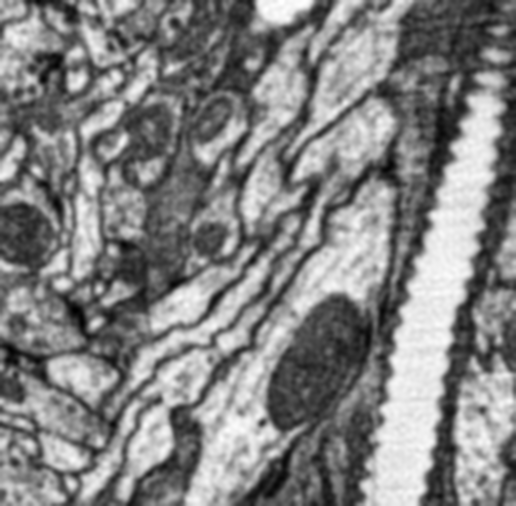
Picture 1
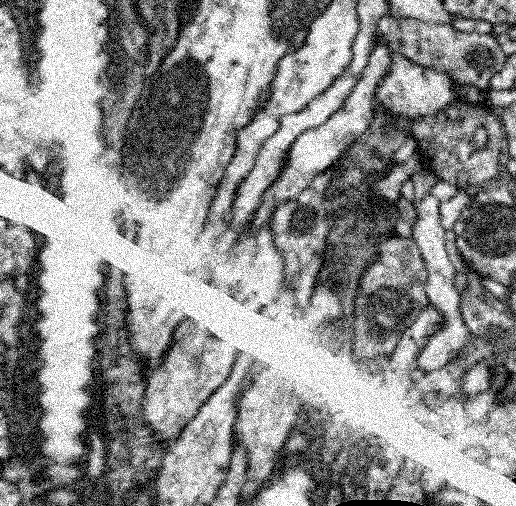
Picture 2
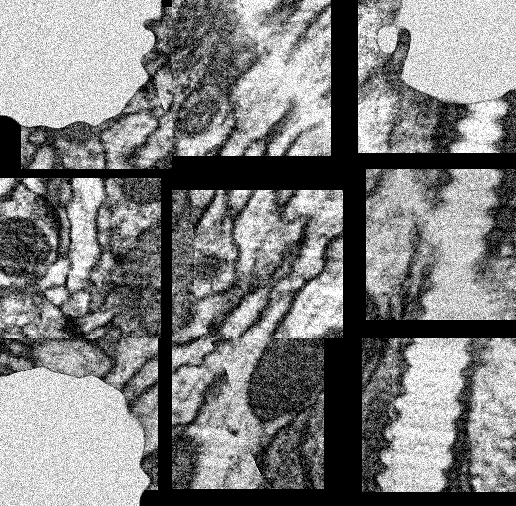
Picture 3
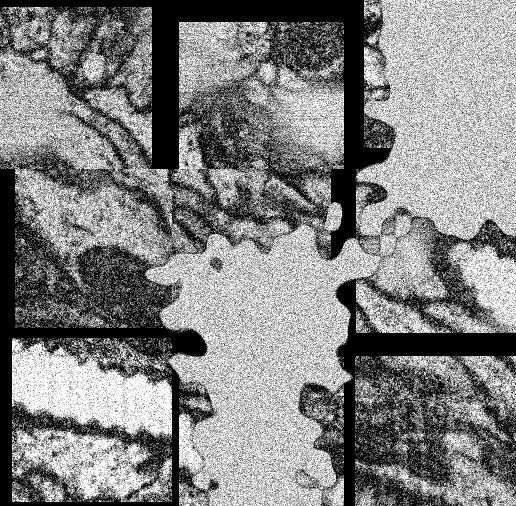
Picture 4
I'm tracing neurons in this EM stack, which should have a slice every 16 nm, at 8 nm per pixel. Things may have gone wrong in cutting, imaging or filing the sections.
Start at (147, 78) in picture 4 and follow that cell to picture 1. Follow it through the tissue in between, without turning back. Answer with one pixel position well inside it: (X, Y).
(92, 380)

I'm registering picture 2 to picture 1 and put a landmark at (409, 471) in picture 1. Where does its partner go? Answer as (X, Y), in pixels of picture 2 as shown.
(61, 32)

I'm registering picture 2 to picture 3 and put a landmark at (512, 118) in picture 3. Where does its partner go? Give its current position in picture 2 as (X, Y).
(35, 417)

